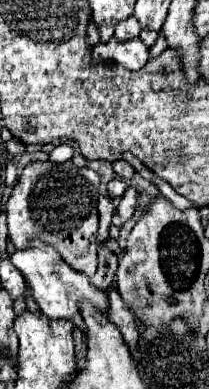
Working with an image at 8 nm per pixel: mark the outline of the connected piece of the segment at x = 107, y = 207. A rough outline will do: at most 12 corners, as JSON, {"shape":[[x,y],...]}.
{"shape":[[108,195],[98,197],[100,231],[98,241],[108,239],[114,205]]}

